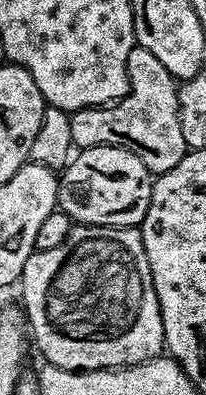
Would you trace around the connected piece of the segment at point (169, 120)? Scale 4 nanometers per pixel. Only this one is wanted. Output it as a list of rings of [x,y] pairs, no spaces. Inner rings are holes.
[[[134,44],[131,55],[127,59],[127,75],[129,76],[129,94],[122,101],[96,109],[80,109],[79,112],[72,114],[71,139],[74,146],[78,150],[104,145],[123,147],[139,155],[139,159],[143,159],[143,167],[147,167],[150,173],[160,175],[171,171],[171,167],[175,167],[182,161],[187,152],[177,98],[179,82],[171,75],[171,71],[167,71],[167,67],[163,67],[163,63],[159,63],[159,59],[155,59],[155,55],[151,55],[151,51],[147,51],[138,44]]]

